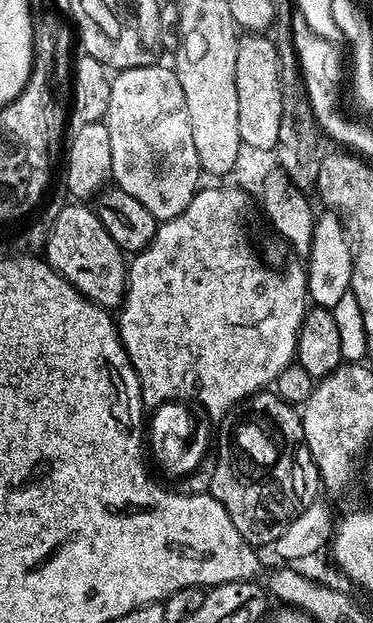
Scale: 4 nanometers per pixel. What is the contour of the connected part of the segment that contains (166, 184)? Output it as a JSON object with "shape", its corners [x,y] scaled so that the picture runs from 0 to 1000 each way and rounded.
{"shape":[[[413,100],[370,109],[327,109],[300,124],[298,164],[287,170],[287,183],[276,197],[287,202],[287,215],[298,215],[300,287],[308,291],[311,300],[327,302],[340,311],[351,311],[351,318],[373,318],[373,324],[383,324],[383,331],[394,331],[394,337],[405,337],[405,343],[424,356],[440,356],[469,350],[507,329],[512,318],[534,307],[544,271],[534,260],[534,247],[523,241],[523,222],[512,222],[512,196],[501,189],[501,164],[491,151],[491,138],[480,138],[480,125],[461,108],[429,109],[426,104],[429,101]]]}

